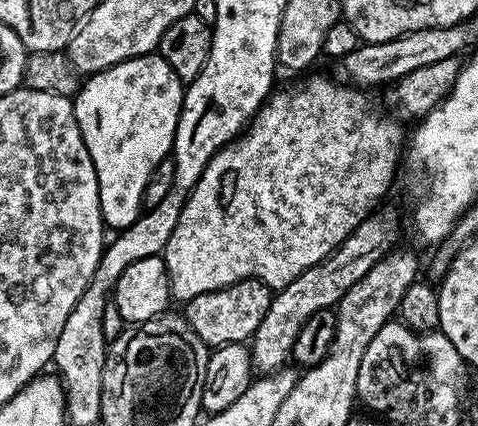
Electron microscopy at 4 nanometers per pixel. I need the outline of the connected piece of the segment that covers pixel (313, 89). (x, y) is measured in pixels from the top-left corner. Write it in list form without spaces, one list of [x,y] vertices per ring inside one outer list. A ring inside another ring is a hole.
[[[314,76],[311,80],[304,81],[299,88],[292,89],[291,92],[275,91],[258,109],[245,131],[217,152],[208,162],[184,210],[180,210],[180,222],[176,222],[176,230],[172,230],[172,238],[168,238],[168,246],[164,253],[166,269],[170,275],[170,295],[175,301],[185,302],[200,294],[227,288],[241,280],[258,280],[261,284],[267,284],[271,290],[288,286],[292,278],[300,278],[304,270],[316,266],[321,260],[331,256],[344,242],[344,238],[348,238],[348,234],[352,234],[352,230],[360,226],[362,219],[383,203],[381,200],[385,198],[386,191],[394,180],[394,171],[398,168],[398,156],[400,160],[400,153],[404,148],[404,132],[402,136],[402,128],[398,125],[401,123],[389,115],[378,117],[370,109],[365,91],[327,76]]]

